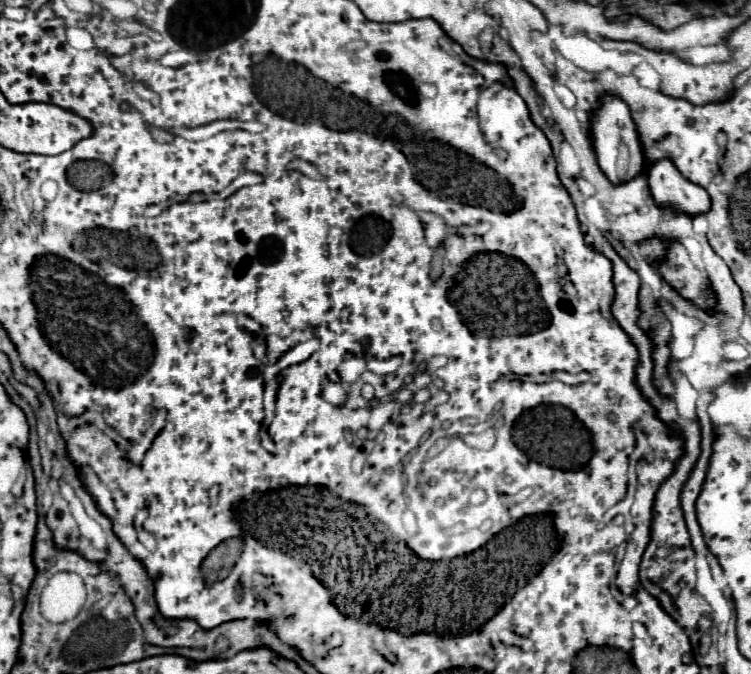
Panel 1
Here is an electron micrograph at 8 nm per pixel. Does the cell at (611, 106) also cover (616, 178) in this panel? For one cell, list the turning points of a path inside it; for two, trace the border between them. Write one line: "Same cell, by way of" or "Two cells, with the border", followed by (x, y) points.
Same cell, by way of (612, 171)

